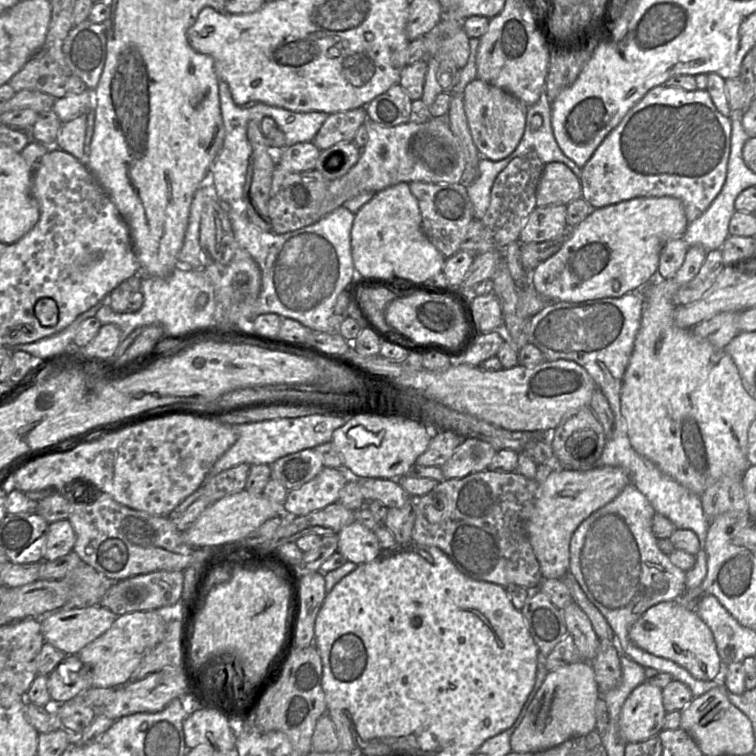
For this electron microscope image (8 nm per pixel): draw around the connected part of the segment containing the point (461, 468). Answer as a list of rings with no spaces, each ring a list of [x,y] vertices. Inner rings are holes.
[[[462,438],[452,456],[440,467],[444,479],[461,479],[469,474],[487,470],[496,452],[483,440]]]

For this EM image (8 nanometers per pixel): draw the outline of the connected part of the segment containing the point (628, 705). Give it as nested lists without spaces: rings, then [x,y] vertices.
[[[645,680],[625,700],[619,718],[620,736],[625,743],[645,741],[664,730],[666,710],[662,688]]]

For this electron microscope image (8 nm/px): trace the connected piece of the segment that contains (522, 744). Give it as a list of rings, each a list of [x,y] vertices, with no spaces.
[[[581,660],[548,672],[523,720],[510,737],[515,753],[535,753],[586,735],[596,728],[595,706],[600,691],[588,661]]]

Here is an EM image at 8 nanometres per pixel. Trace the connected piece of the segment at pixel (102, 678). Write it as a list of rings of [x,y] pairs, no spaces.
[[[134,611],[117,616],[112,626],[101,636],[81,649],[77,656],[91,672],[92,684],[96,688],[116,688],[132,680],[133,672],[142,659],[163,639],[166,631],[164,612]]]

